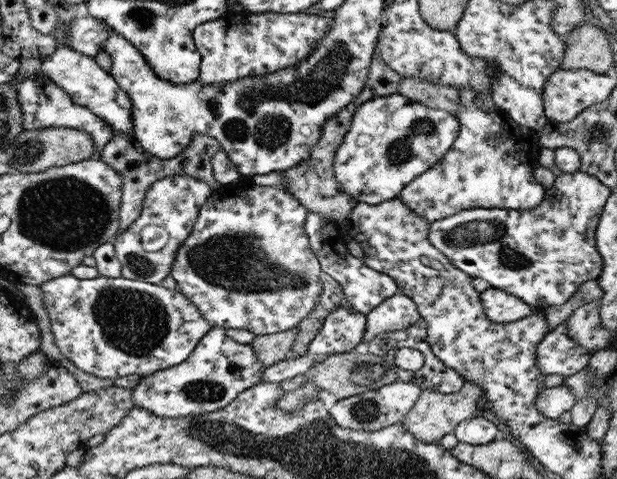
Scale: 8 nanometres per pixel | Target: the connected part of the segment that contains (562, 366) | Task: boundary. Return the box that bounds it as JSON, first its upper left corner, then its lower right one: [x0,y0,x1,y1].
[535,323,591,377]

